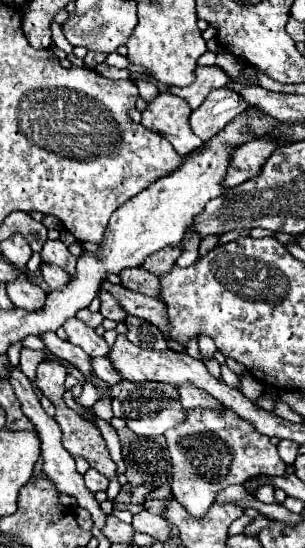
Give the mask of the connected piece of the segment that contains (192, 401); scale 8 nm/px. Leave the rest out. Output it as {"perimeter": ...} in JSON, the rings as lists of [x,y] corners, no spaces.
{"perimeter":[[[182,385],[182,387],[176,387],[176,389],[178,389],[178,393],[180,393],[180,401],[182,401],[182,407],[184,407],[186,411],[196,409],[196,407],[222,411],[222,403],[216,401],[216,399],[212,399],[212,395],[208,395],[206,391],[200,391],[198,387]]]}

